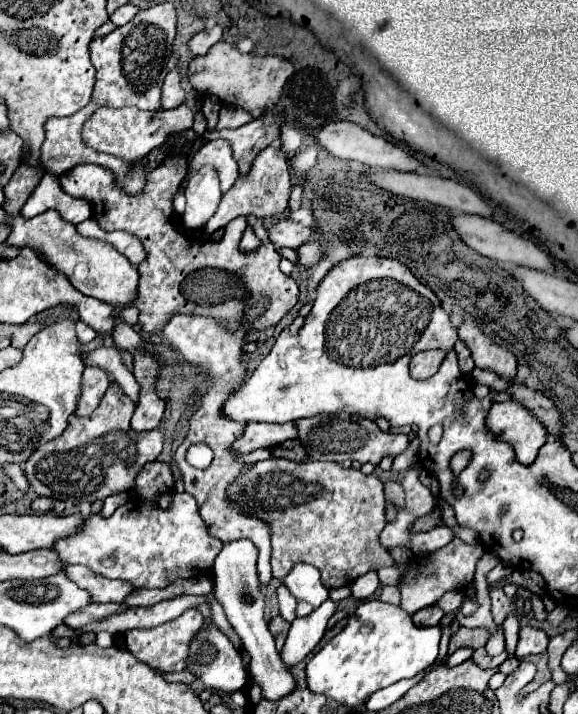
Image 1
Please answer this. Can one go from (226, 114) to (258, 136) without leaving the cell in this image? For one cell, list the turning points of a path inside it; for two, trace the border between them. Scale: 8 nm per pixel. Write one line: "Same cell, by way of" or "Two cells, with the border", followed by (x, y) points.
Two cells, with the border (216, 130), (237, 129), (238, 127), (241, 127), (242, 125), (248, 124), (250, 123), (250, 121), (253, 121), (253, 118)

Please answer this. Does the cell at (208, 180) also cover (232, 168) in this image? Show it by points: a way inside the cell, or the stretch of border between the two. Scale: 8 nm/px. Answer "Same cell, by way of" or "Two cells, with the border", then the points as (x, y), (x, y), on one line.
Two cells, with the border (184, 189), (190, 182), (193, 174), (196, 174), (202, 167), (211, 165), (217, 171), (223, 193)

